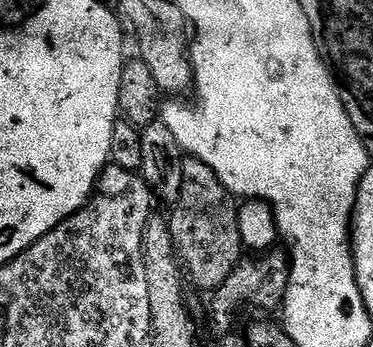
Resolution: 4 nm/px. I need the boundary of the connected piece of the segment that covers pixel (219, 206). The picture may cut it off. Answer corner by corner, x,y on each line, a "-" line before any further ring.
188,157
183,165
182,193
172,211
174,213
168,217
169,227
185,278
191,286
193,284
205,293
215,291
225,283
244,253
238,231
237,202
208,165

